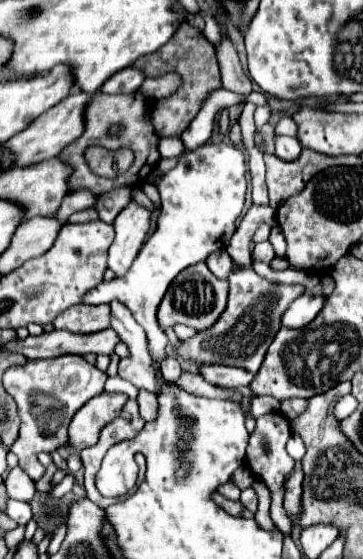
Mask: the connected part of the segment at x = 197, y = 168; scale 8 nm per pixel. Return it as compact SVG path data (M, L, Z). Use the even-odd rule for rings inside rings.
M207 144L181 156L177 166L155 184L161 194L157 230L148 236L129 272L111 282L101 282L97 288L85 294L85 304L109 304L117 300L129 308L133 318L147 332L149 350L153 354L159 376L159 360L167 356L165 346L169 342L157 322L159 302L181 270L205 262L209 254L217 252L219 248L227 248L233 232L237 230L235 222L241 216L245 204L247 178L243 154L243 148L233 144Z

